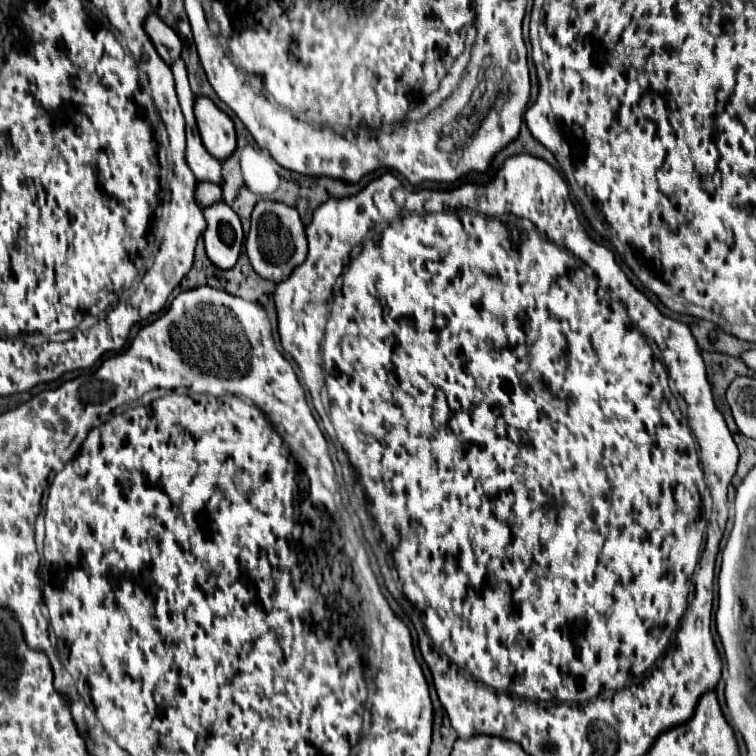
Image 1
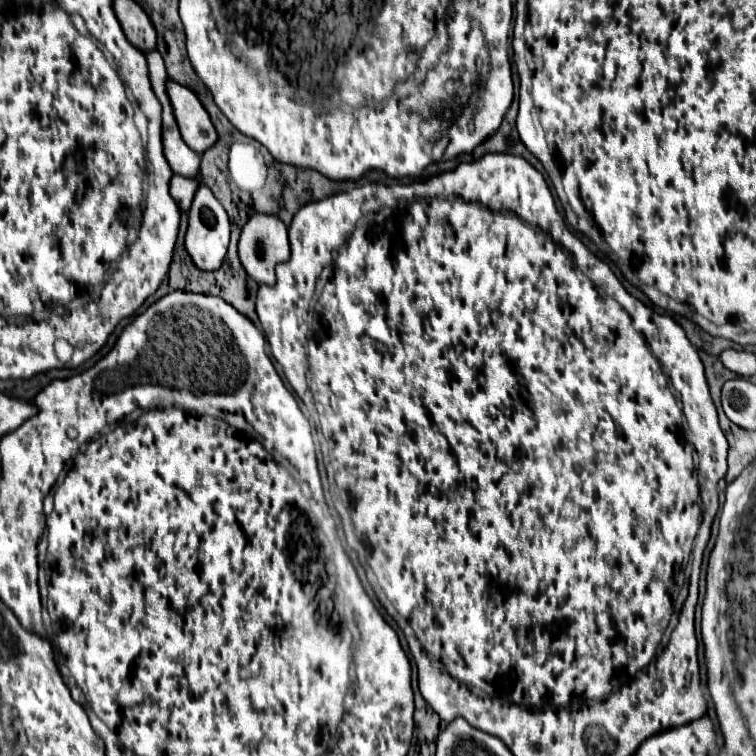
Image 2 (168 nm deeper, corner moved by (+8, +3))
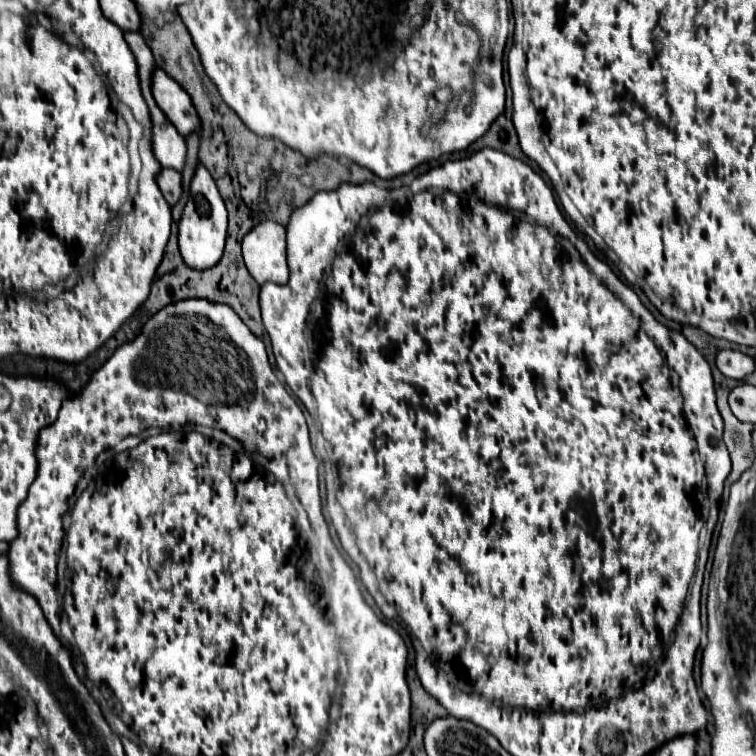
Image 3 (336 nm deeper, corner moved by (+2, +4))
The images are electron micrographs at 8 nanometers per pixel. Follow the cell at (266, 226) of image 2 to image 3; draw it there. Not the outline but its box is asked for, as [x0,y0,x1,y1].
[242,221,288,285]

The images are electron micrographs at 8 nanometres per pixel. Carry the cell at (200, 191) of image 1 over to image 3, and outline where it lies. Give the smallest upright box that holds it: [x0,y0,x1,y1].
[156,169,182,205]

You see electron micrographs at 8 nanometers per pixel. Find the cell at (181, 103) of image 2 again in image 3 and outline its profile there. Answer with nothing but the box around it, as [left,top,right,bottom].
[154,69,200,135]

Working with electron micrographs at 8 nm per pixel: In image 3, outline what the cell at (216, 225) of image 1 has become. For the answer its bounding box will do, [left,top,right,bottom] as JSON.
[178,163,228,269]

